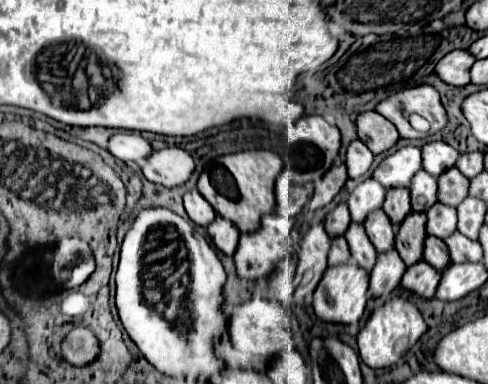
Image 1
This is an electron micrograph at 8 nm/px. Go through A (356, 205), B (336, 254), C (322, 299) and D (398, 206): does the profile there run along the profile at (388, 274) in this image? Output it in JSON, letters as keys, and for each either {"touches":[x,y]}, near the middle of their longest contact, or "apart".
{"A":"apart","B":"apart","C":{"touches":[368,286]},"D":"apart"}

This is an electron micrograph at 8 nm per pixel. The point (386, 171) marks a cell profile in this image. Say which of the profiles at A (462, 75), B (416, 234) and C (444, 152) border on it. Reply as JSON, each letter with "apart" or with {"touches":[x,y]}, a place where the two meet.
{"A":"apart","B":"apart","C":{"touches":[421,157]}}

